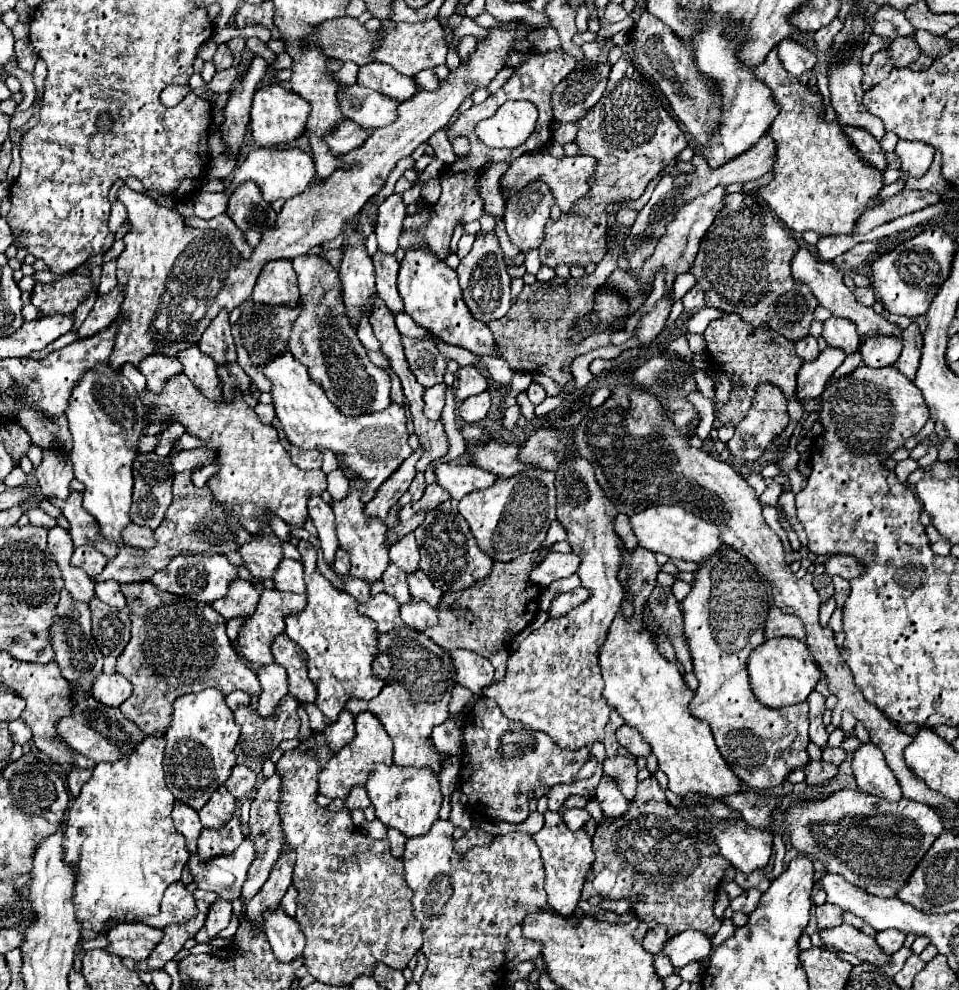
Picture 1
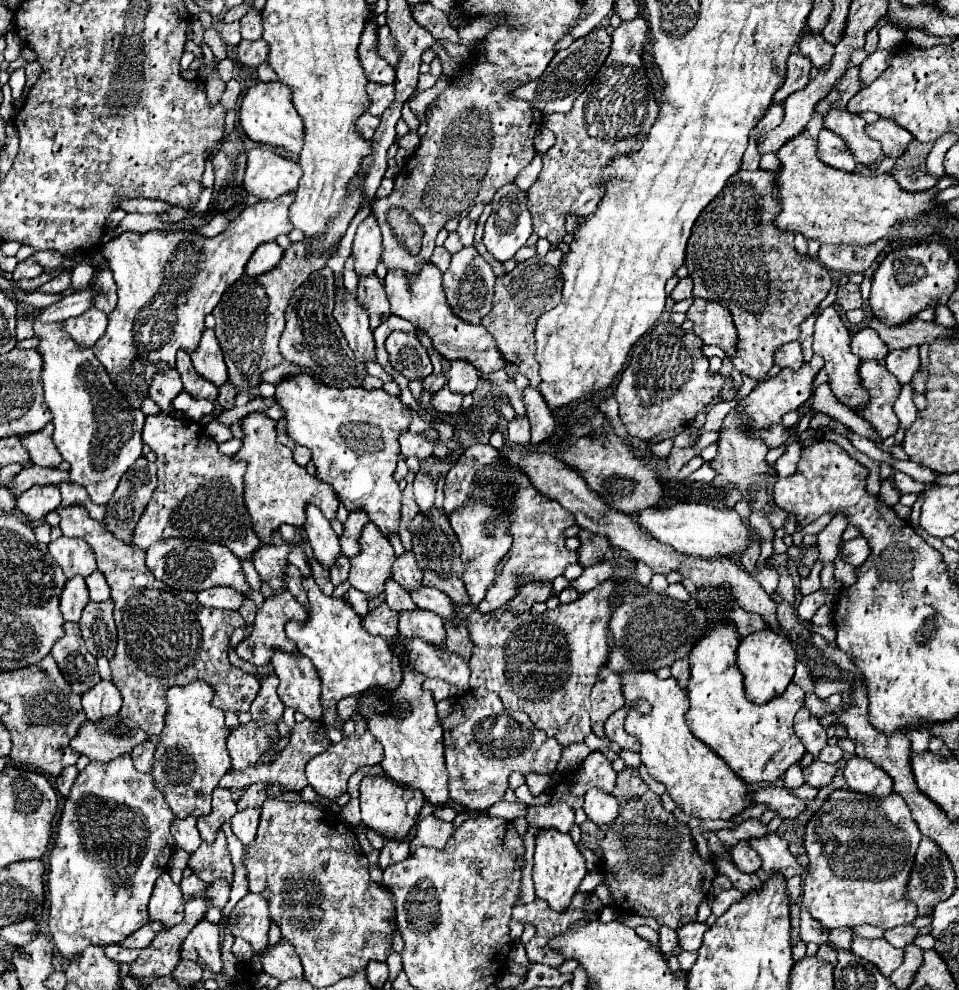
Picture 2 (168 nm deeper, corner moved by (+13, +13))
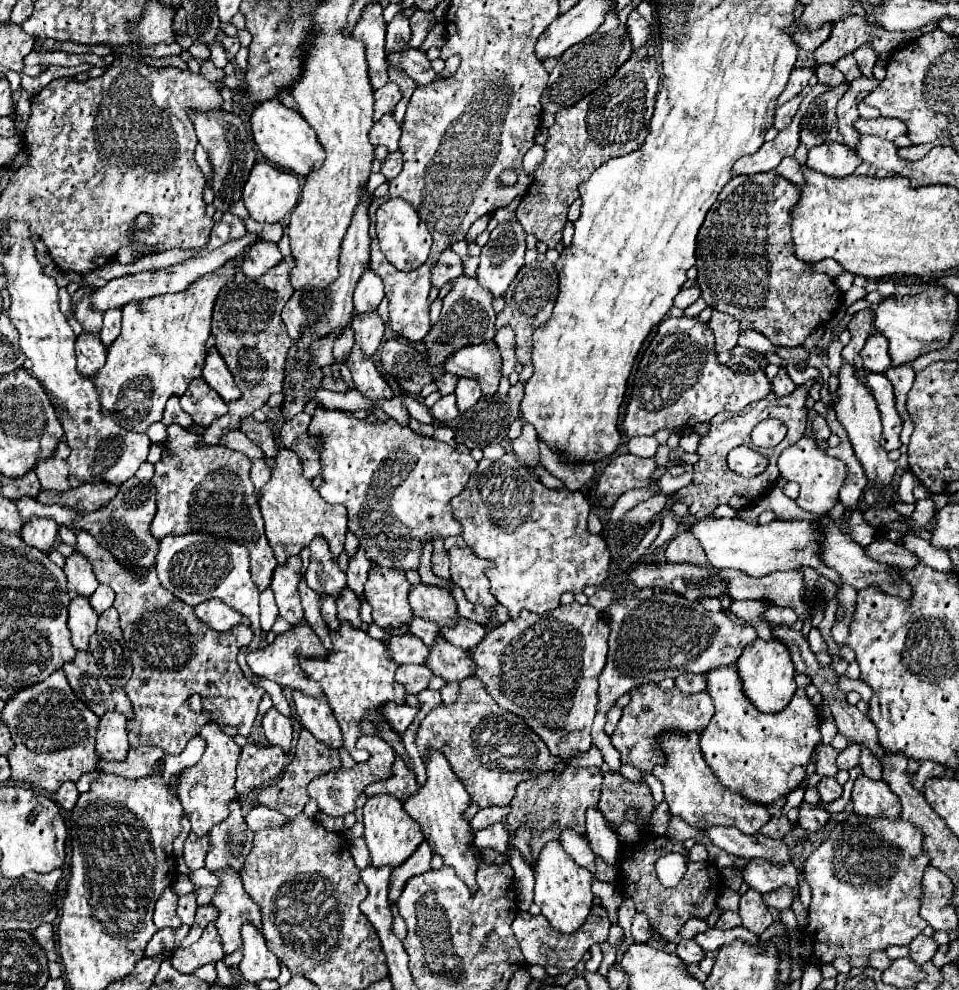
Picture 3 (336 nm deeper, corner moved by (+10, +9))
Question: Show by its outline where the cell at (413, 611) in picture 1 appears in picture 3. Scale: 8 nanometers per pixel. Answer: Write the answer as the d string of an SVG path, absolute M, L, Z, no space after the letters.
M436 640L434 648L428 656L428 668L432 668L434 676L444 678L446 682L462 682L468 676L474 676L474 660L470 652L448 644L446 640Z

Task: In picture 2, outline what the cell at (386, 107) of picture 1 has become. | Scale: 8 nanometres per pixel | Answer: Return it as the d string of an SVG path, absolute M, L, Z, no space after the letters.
M369 82L367 94L369 94L369 100L371 100L367 112L373 114L373 116L381 116L381 112L385 112L385 108L395 100L395 86L393 84Z

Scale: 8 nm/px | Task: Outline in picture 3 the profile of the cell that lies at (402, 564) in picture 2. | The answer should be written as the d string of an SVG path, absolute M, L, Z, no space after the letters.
M426 584L414 586L412 592L410 592L410 606L412 606L416 616L434 622L440 628L456 626L458 624L456 602L442 588L426 586Z

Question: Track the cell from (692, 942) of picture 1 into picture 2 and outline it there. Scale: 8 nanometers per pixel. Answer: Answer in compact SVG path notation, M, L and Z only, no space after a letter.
M689 922L681 928L677 928L677 940L679 940L677 946L687 952L697 952L707 928L709 926L705 922Z

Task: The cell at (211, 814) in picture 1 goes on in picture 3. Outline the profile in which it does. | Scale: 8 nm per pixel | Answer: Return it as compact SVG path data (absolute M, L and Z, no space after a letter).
M238 802L230 804L230 816L216 824L210 832L210 850L206 856L206 870L212 874L232 868L234 872L240 872L246 856L252 850L254 832L246 832L246 820L242 816L242 808Z

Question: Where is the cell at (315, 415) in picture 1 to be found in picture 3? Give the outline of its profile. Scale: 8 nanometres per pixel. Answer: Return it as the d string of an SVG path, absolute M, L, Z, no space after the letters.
M318 408L316 414L312 416L312 424L310 424L310 432L320 438L322 442L322 456L320 456L320 464L322 464L322 478L324 478L324 484L320 486L320 496L328 502L328 504L342 504L346 506L348 510L348 530L358 538L360 542L360 548L364 548L366 552L366 558L372 562L372 566L380 566L380 568L396 568L396 570L418 570L420 566L420 556L422 556L422 548L426 542L432 542L436 538L448 538L448 536L462 536L462 526L460 522L454 520L454 514L452 514L452 506L450 506L450 500L452 496L458 496L466 484L468 484L468 476L472 474L472 470L476 470L478 462L470 456L470 454L460 454L456 448L440 442L440 440L434 440L434 438L428 438L428 436L422 436L422 434L416 434L414 430L406 428L406 426L400 426L398 422L394 420L388 420L386 424L382 422L376 422L376 424L368 424L366 418L358 420L358 418L350 418L346 416L342 410L330 410L330 408Z

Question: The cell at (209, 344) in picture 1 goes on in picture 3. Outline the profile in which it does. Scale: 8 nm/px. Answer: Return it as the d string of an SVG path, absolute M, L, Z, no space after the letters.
M212 348L210 354L206 356L202 378L224 398L224 402L232 402L240 398L240 388L234 384L234 378L226 368L222 356L216 352L216 348Z

